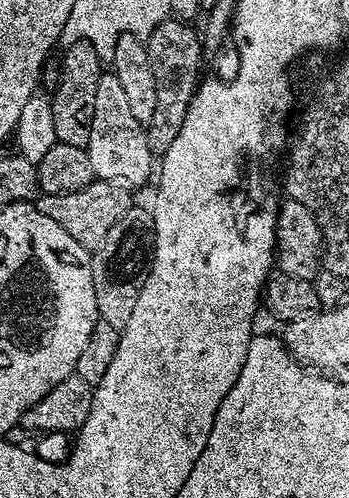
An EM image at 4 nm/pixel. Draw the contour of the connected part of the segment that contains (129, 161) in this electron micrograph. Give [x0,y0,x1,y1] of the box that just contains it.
[87,72,154,187]

